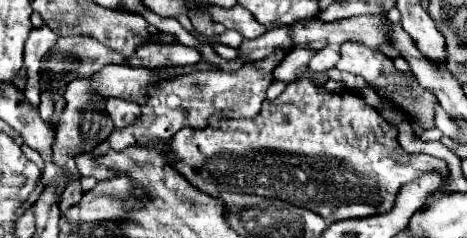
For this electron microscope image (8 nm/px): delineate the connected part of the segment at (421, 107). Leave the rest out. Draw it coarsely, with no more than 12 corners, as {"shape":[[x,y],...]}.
{"shape":[[343,43],[337,69],[361,75],[421,129],[435,97],[381,51]]}

